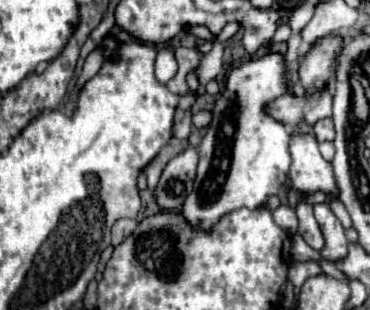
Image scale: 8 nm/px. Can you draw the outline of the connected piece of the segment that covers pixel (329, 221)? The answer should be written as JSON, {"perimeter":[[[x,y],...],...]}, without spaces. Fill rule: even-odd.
{"perimeter":[[[314,204],[314,216],[324,236],[324,248],[320,250],[320,256],[328,262],[344,260],[348,254],[348,240],[340,220],[334,216],[330,206],[326,204]]]}

